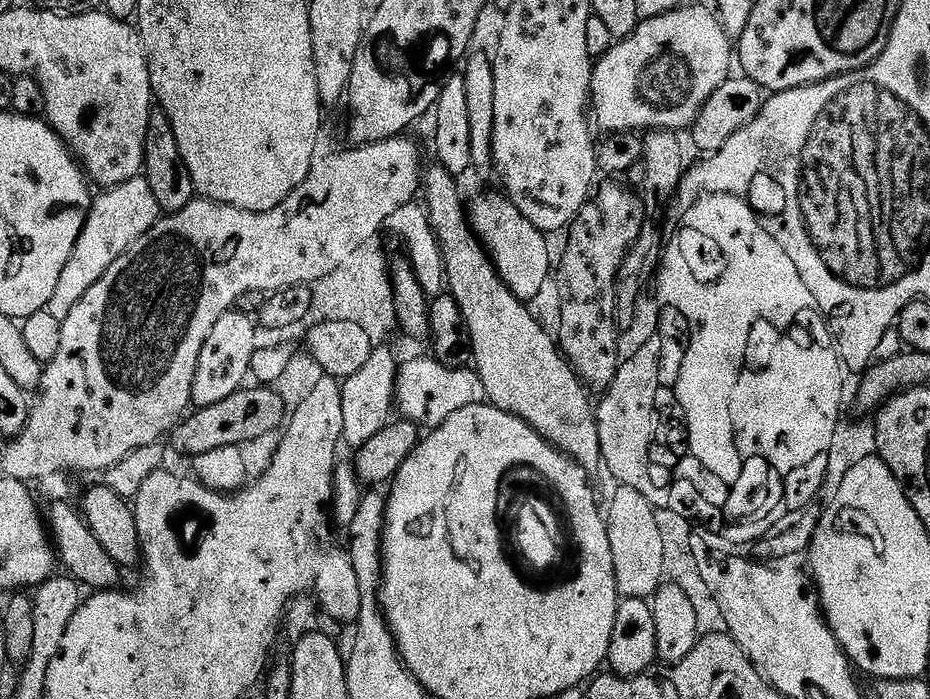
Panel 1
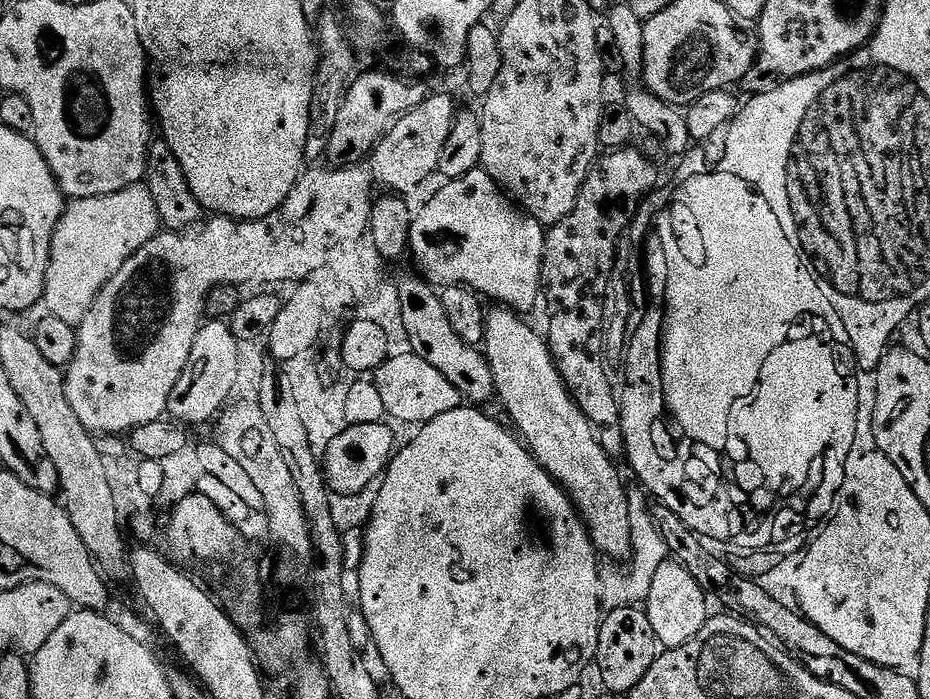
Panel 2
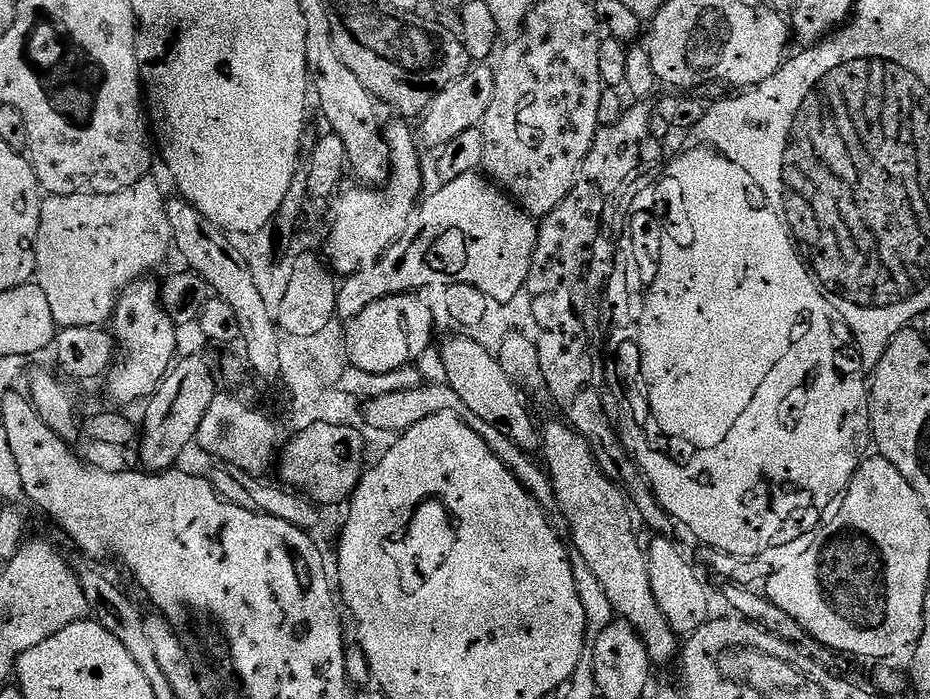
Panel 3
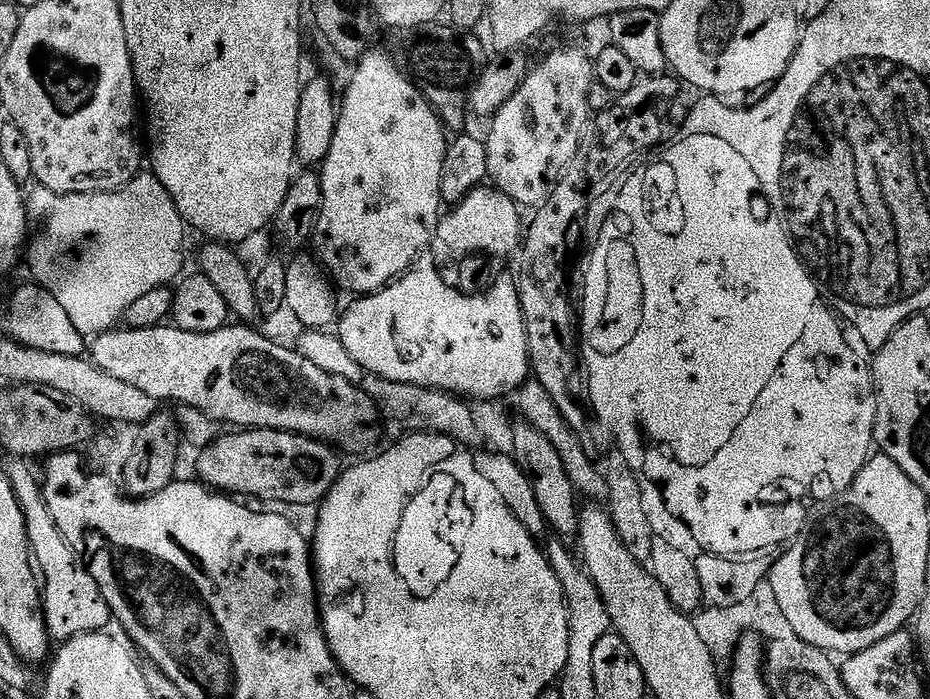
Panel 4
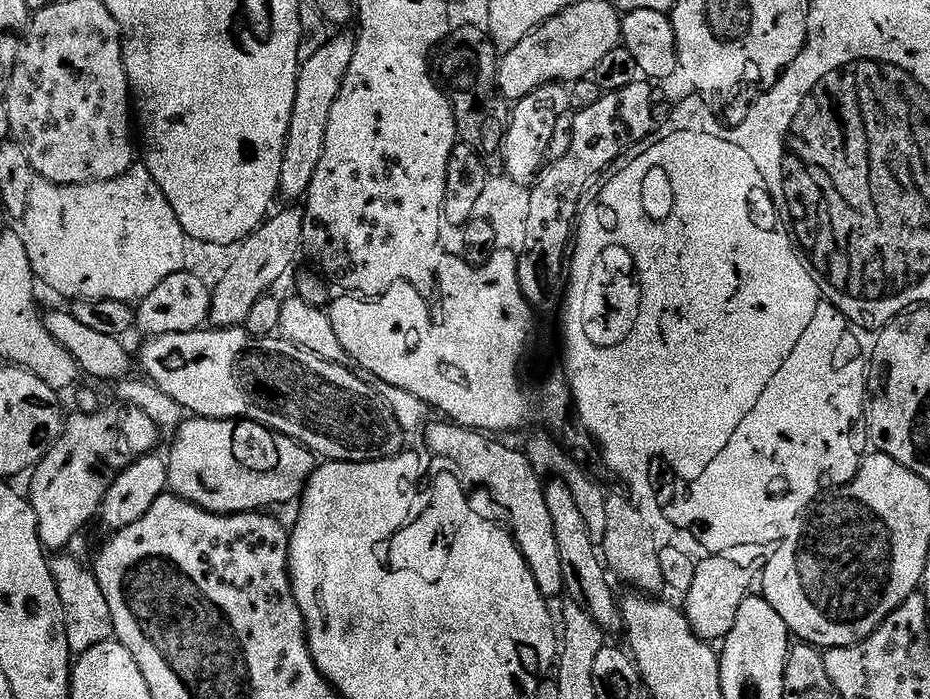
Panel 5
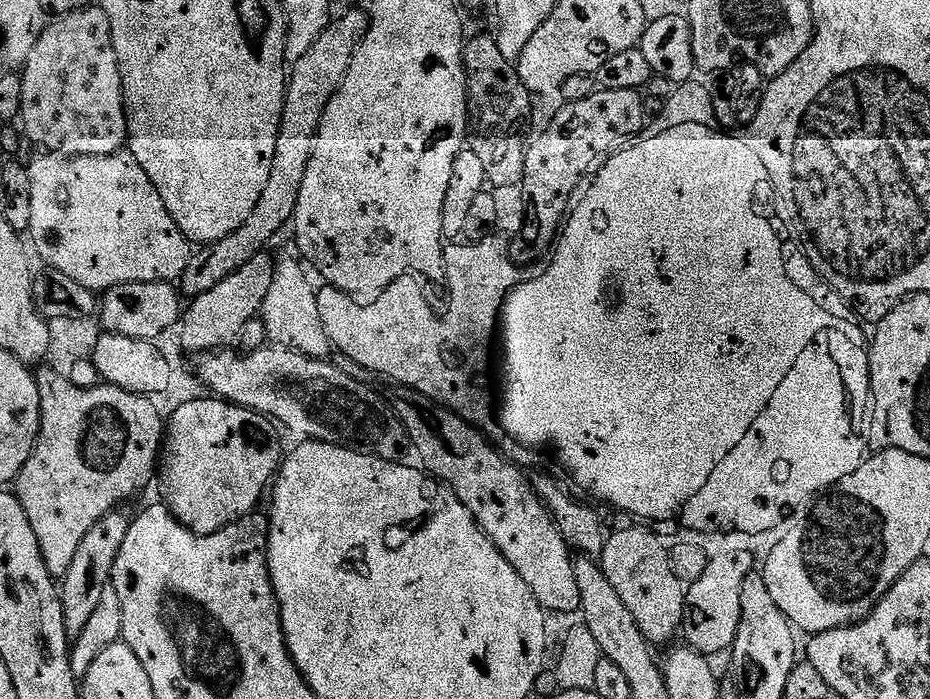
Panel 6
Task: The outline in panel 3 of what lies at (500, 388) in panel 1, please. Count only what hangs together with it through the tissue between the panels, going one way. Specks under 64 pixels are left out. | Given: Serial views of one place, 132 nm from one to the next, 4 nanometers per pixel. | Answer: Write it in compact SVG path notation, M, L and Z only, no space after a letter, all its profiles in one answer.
M567 422L559 423L543 425L540 448L544 452L542 463L554 486L559 515L564 515L572 531L571 547L575 555L586 562L594 578L602 582L602 590L606 590L606 598L610 598L613 613L634 626L648 647L649 660L657 665L668 664L678 656L678 633L672 629L670 622L666 622L666 614L658 610L658 602L654 602L648 558L636 537L637 525L633 513L628 513L629 497L622 491L621 485L606 478L590 445Z

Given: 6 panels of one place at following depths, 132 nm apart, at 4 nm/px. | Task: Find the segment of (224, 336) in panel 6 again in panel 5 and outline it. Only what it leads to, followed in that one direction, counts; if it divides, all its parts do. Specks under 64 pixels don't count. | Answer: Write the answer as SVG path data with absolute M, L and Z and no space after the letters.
M284 206L279 210L273 211L268 219L260 225L256 231L251 232L243 242L243 252L234 266L223 275L222 282L218 282L216 287L212 288L212 314L210 317L211 323L217 329L222 328L235 328L243 325L253 309L254 304L258 302L263 296L269 295L273 291L272 287L283 278L288 272L288 267L296 260L296 255L301 255L302 245L304 243L304 210L300 206Z

